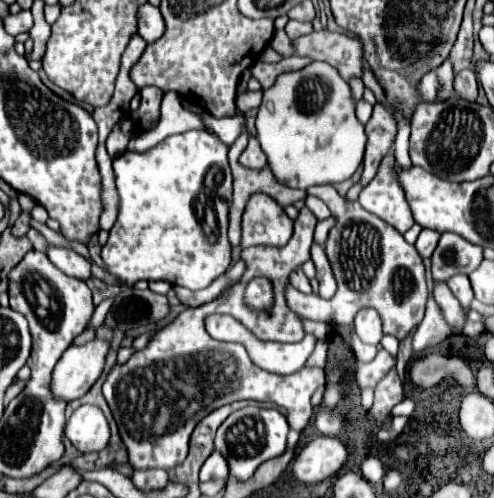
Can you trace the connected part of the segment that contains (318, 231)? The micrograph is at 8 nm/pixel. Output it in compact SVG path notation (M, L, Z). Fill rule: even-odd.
M332 216L318 221L314 231L314 242L323 245L328 237L328 231L334 226L334 223L336 223L336 220Z

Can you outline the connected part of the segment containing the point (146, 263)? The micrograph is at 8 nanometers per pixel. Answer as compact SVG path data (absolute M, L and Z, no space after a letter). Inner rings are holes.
M186 131L186 133L178 133L178 135L170 135L168 139L160 141L156 147L152 147L146 153L136 153L136 151L124 151L120 157L114 159L114 173L116 173L116 187L120 193L120 213L118 213L118 221L114 223L114 227L110 229L110 237L102 249L102 259L106 263L106 269L120 277L124 281L124 285L132 287L136 281L146 279L146 281L168 281L172 285L180 285L186 287L190 291L198 291L208 287L216 277L220 277L228 265L230 265L230 241L226 237L228 231L228 209L230 209L230 191L232 191L232 173L230 173L230 165L228 165L228 145L222 143L220 139L216 139L214 135L206 133L206 131Z

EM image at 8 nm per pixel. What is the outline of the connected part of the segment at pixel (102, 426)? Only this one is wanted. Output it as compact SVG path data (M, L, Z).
M82 405L66 423L66 437L82 453L102 451L102 447L110 441L110 427L98 407Z

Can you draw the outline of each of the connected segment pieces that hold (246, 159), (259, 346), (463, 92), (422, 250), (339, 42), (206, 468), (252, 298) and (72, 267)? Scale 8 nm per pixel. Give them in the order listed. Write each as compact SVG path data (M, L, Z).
M250 137L250 141L248 141L248 147L244 149L244 153L240 155L240 163L244 165L244 167L250 167L250 169L262 169L262 167L266 167L266 155L264 155L264 151L260 149L260 143L258 143L258 139L256 137Z
M306 335L300 343L294 343L294 345L252 339L248 353L250 353L252 363L256 363L258 367L262 367L270 373L288 375L288 373L294 373L304 367L314 345L316 345L316 337L312 337L312 335Z
M464 69L456 75L454 79L454 91L458 93L458 97L466 99L466 101L476 101L478 97L478 83L476 83L476 75L472 69Z
M422 229L422 233L418 235L418 241L416 241L416 249L422 257L430 257L438 245L438 239L440 239L440 233L434 231L434 229Z
M314 31L312 35L300 37L292 41L294 49L302 57L310 57L314 61L326 61L340 71L344 79L362 75L362 43L360 39L330 33L330 31Z
M214 451L206 463L200 469L200 481L212 481L212 479L226 479L230 475L230 469L226 467L226 457L218 455L218 451Z
M264 277L252 279L246 287L246 301L254 309L268 311L268 307L272 305L272 283Z
M50 245L48 257L58 269L62 269L70 277L76 277L76 279L90 279L92 277L90 275L90 263L82 255L74 253L70 249L60 249L60 247Z

